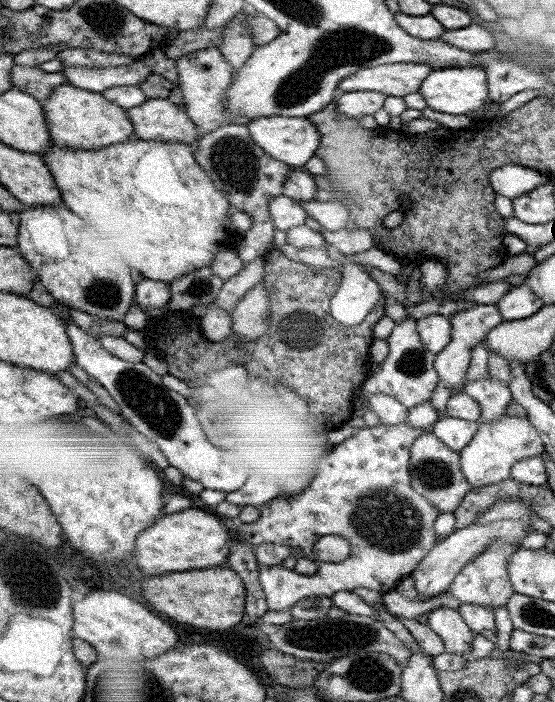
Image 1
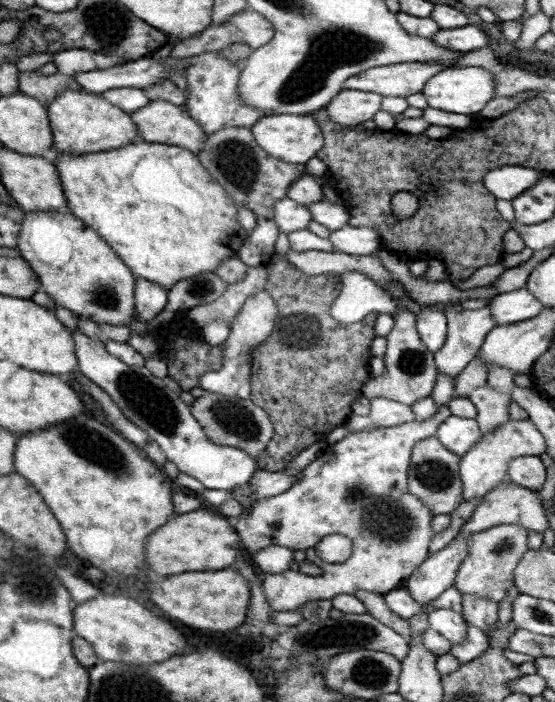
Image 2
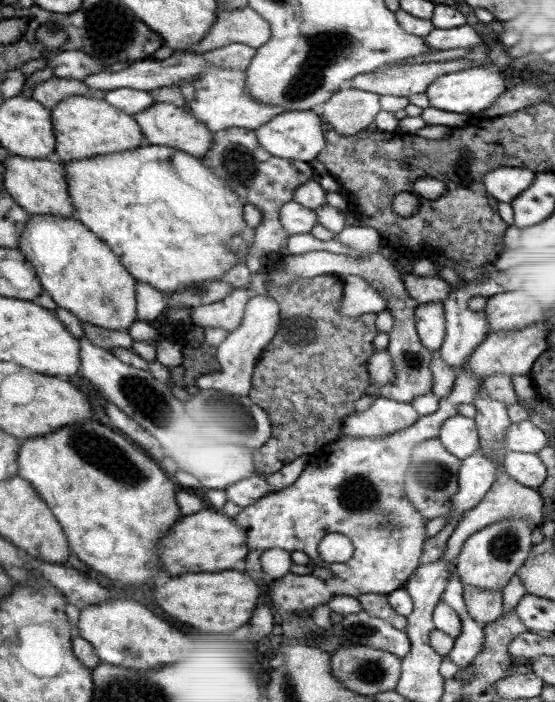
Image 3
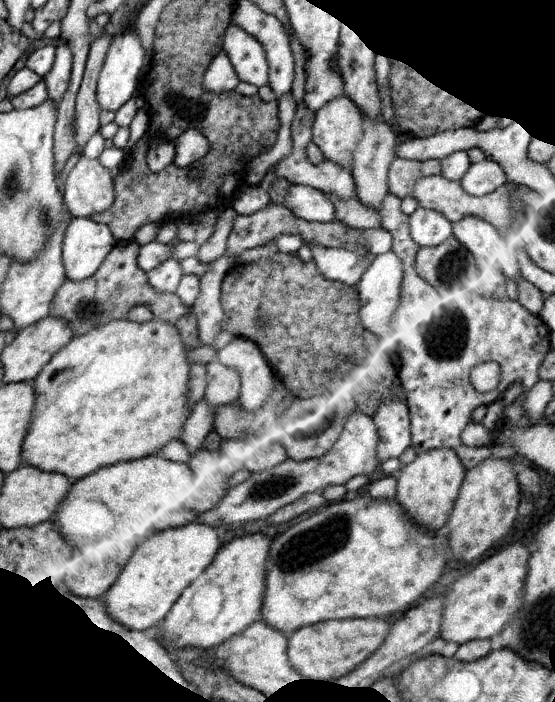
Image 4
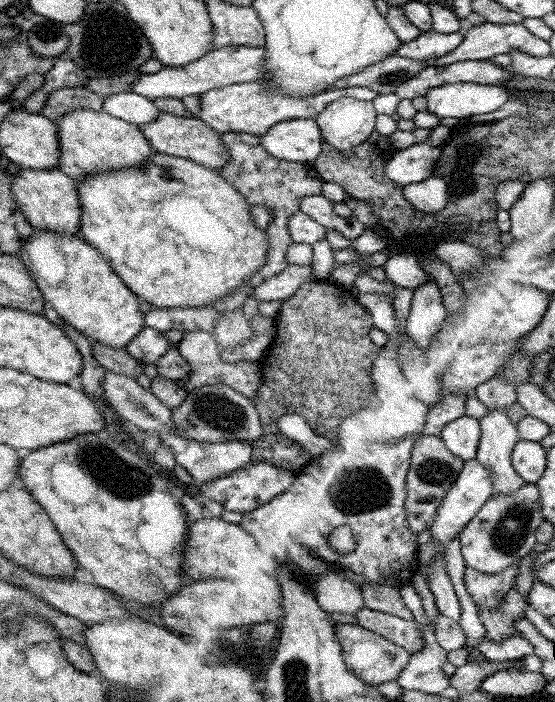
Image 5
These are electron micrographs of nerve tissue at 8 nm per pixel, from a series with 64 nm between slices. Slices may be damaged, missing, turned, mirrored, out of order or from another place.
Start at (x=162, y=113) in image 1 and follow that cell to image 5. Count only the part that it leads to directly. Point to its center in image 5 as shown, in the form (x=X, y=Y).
(x=187, y=138)

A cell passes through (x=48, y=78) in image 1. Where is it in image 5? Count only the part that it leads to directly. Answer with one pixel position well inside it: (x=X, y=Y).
(x=62, y=102)

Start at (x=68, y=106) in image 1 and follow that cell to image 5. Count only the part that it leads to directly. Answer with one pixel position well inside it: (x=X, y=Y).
(x=89, y=142)

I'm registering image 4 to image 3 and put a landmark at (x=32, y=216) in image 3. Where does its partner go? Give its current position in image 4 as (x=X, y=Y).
(x=47, y=520)

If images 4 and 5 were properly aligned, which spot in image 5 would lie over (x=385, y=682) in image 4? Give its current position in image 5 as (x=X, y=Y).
(x=14, y=590)

